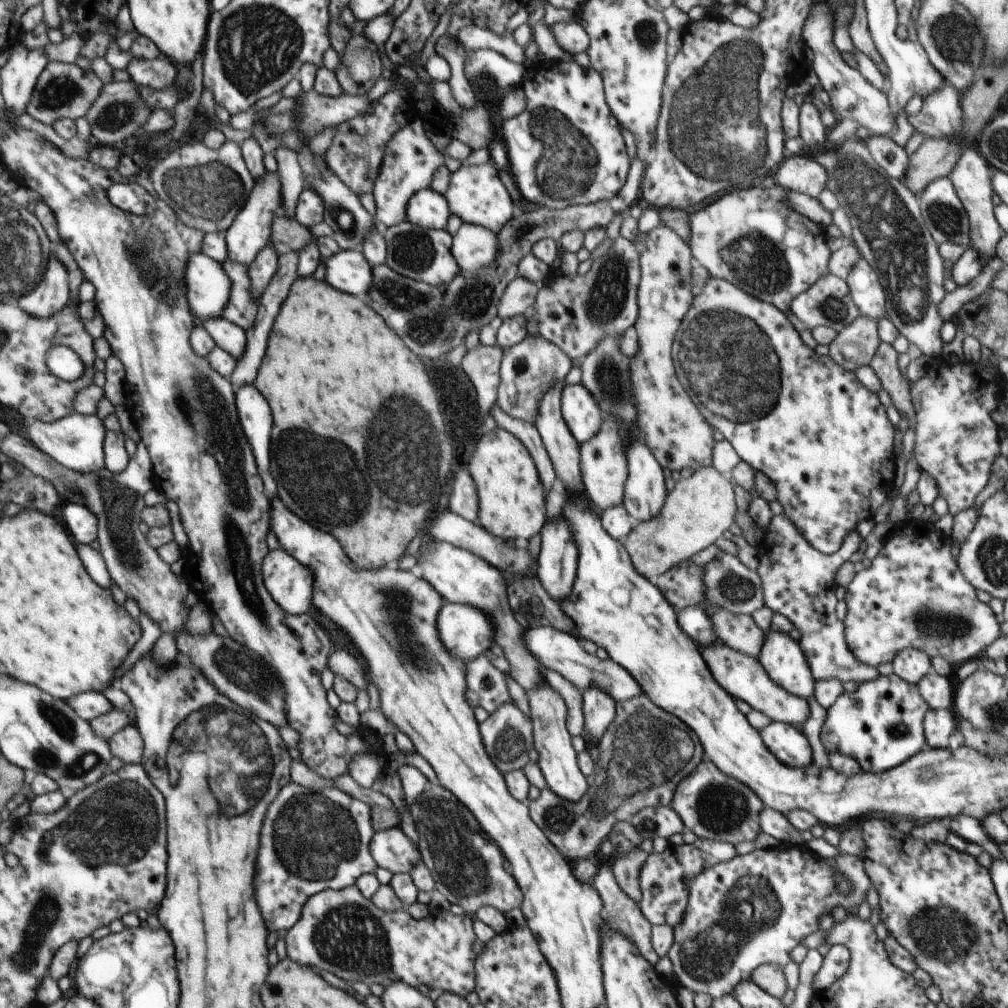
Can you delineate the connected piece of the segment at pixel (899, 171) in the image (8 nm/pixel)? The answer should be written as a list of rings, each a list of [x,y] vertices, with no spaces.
[[[872,135],[865,140],[868,151],[890,177],[902,181],[909,166],[909,156],[905,148],[901,148],[890,138],[884,135]]]

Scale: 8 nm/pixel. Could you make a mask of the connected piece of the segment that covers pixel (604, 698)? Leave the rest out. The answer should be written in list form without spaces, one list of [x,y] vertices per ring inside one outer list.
[[[589,680],[587,681],[586,690],[583,692],[585,728],[582,738],[588,747],[599,747],[602,738],[605,736],[605,733],[608,732],[608,728],[613,724],[617,716],[617,703],[601,689],[588,683]]]

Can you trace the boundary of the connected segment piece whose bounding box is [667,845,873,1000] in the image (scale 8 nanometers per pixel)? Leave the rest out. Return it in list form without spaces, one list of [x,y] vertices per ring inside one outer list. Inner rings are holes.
[[[794,845],[787,849],[755,849],[706,868],[686,882],[689,898],[685,914],[682,921],[673,927],[674,945],[667,956],[674,965],[674,983],[693,994],[705,993],[713,1000],[731,995],[743,981],[751,981],[752,972],[758,966],[772,964],[786,967],[791,962],[790,952],[818,930],[820,917],[832,915],[833,908],[842,907],[848,914],[856,914],[872,887],[859,857],[840,854],[833,858],[821,858],[806,845]],[[836,875],[843,875],[853,885],[849,895],[845,896],[837,890]]]

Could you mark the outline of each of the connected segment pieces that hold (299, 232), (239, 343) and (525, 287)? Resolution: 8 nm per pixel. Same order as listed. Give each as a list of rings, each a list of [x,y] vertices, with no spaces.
[[[276,216],[273,221],[270,243],[273,244],[279,255],[285,253],[298,253],[309,243],[316,240],[309,228],[300,224],[294,218]]]
[[[223,317],[208,320],[206,323],[198,322],[198,324],[203,326],[209,336],[212,336],[217,347],[228,352],[235,360],[245,354],[247,339],[245,331],[240,326]]]
[[[518,275],[508,284],[503,293],[497,309],[497,316],[503,322],[514,316],[525,315],[527,310],[536,303],[538,290],[539,286]]]

